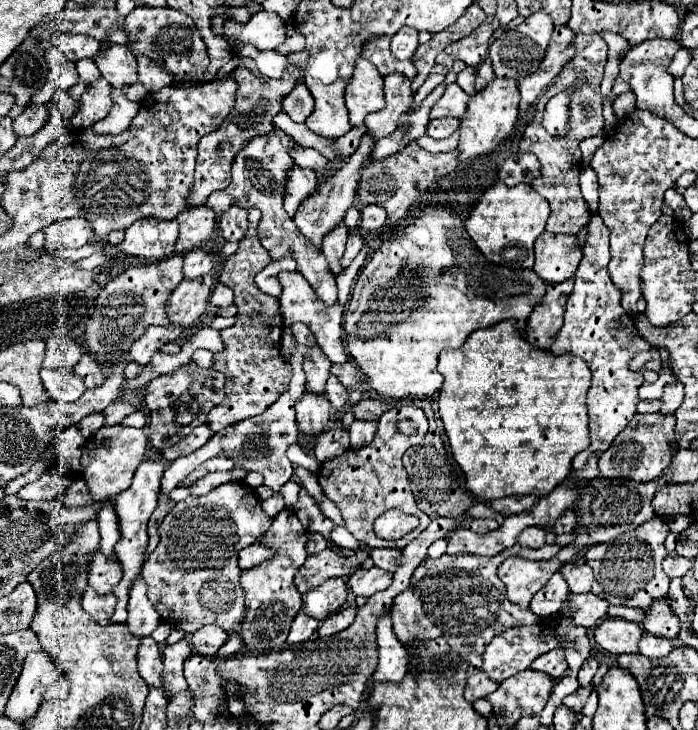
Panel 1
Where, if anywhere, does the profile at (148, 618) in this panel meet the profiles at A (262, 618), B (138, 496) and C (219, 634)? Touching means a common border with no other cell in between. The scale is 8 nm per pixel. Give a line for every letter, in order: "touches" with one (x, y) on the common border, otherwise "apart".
A: apart
B: touches (128, 598)
C: apart

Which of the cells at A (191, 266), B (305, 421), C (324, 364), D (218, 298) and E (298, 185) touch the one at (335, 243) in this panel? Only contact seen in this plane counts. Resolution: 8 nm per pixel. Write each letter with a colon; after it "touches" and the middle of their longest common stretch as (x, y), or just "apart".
A: apart
B: apart
C: apart
D: apart
E: apart

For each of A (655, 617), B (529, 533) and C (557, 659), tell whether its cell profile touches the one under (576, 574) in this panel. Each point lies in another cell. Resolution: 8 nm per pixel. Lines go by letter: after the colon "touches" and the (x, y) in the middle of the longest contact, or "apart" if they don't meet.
A: apart
B: apart
C: apart

